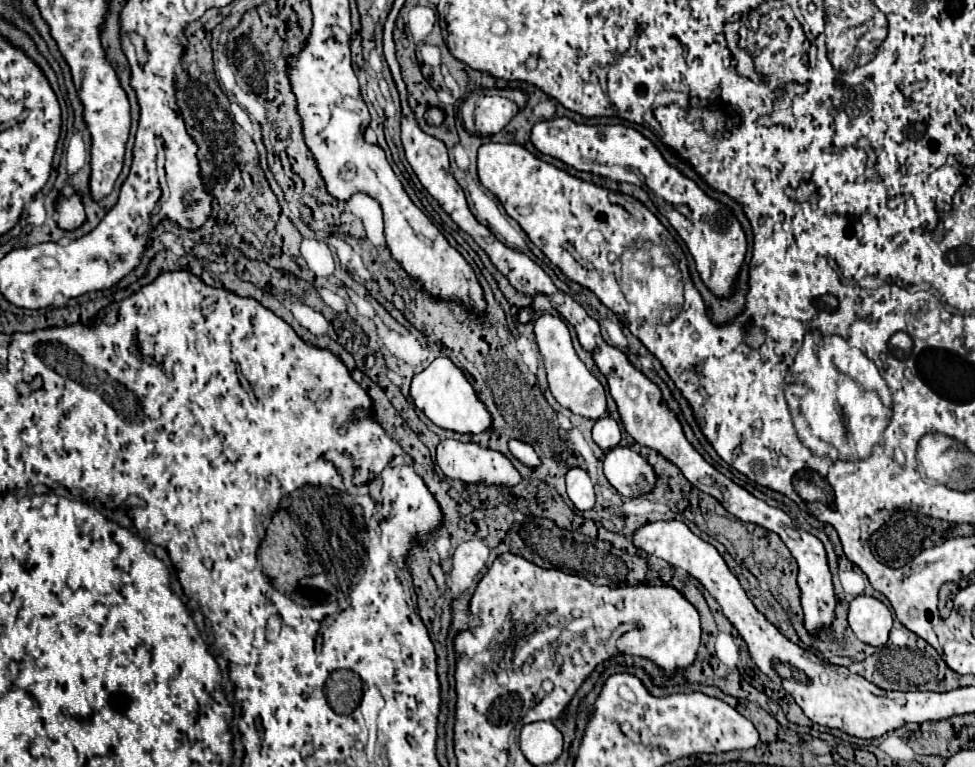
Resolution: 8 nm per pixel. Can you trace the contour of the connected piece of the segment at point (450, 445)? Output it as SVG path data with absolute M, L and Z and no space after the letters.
M441 440L437 444L437 464L447 478L461 480L465 484L485 484L485 486L505 486L511 488L521 482L519 472L513 468L511 460L507 460L501 452L483 448L475 442L463 444L457 440Z

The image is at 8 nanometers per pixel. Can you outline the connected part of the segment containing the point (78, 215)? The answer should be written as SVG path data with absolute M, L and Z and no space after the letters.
M73 194L71 198L59 196L59 200L57 200L57 212L59 212L57 224L63 230L73 230L73 228L77 228L77 226L81 226L85 222L83 204L81 204L81 198L77 194Z

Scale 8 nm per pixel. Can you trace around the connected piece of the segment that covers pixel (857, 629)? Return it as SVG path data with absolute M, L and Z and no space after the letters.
M861 594L851 600L847 620L855 636L865 644L871 644L875 648L887 644L889 630L893 626L893 616L883 602Z

